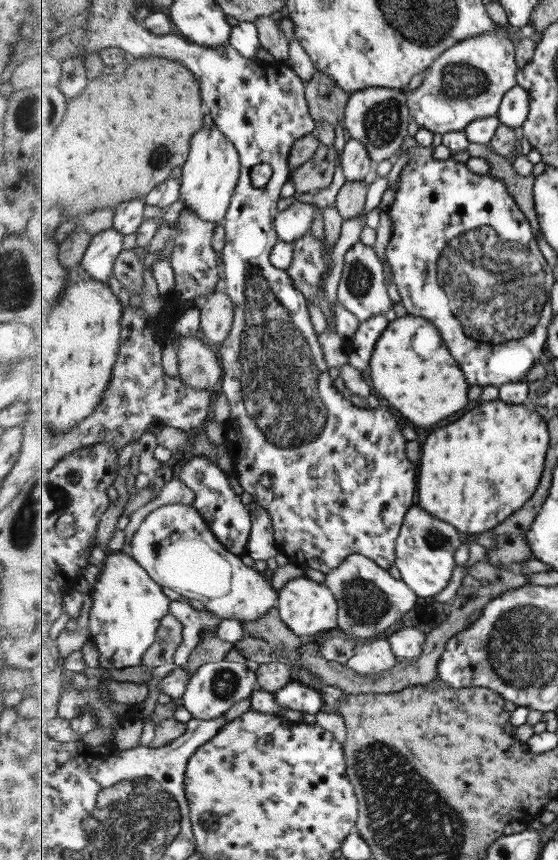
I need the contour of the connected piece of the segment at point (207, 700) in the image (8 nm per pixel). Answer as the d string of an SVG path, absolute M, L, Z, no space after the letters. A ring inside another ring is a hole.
M227 660L211 662L201 666L193 674L181 699L190 717L199 718L199 720L215 720L231 711L241 700L259 691L261 688L258 680L258 673L251 670L245 663L228 662Z

